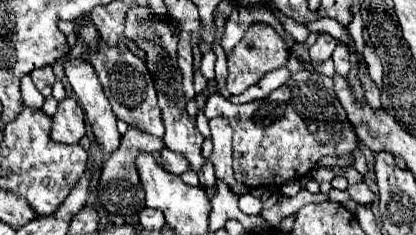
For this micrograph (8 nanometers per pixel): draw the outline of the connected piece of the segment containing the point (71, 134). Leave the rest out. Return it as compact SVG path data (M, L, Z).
M65 98L59 102L51 124L51 138L63 144L77 144L85 136L85 114L77 100Z

